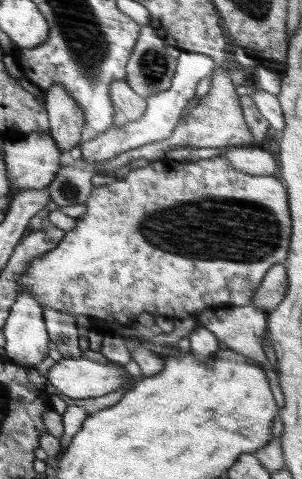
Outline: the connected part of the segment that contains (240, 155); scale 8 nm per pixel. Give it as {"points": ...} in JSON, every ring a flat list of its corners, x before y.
{"points":[[255,145,229,147,229,151,219,157,227,158,235,171,243,171,251,176,279,176,276,156]]}

